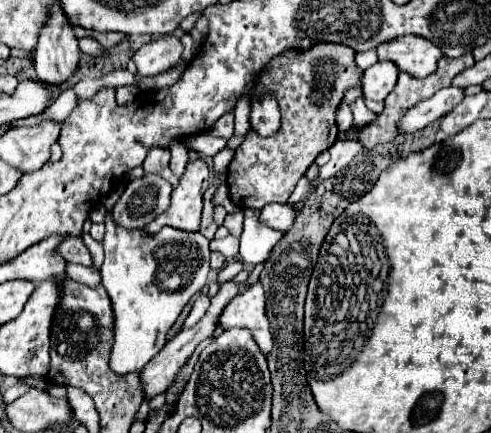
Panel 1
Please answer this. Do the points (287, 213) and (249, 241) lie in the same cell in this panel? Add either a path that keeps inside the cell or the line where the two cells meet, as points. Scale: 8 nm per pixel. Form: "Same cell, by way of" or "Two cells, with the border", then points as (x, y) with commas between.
Two cells, with the border (260, 211), (260, 222), (262, 222), (263, 225), (269, 226), (271, 229), (284, 233)

